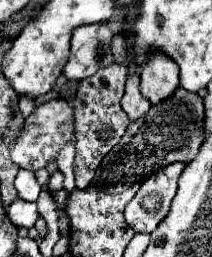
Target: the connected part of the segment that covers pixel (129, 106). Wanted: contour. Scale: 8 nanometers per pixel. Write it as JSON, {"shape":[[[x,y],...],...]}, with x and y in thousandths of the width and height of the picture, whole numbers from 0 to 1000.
{"shape":[[[623,280],[594,311],[594,358],[575,381],[575,428],[604,444],[604,459],[632,475],[651,459],[670,459],[670,444],[689,444],[689,428],[708,428],[708,397],[660,366],[660,296],[642,280]]]}

